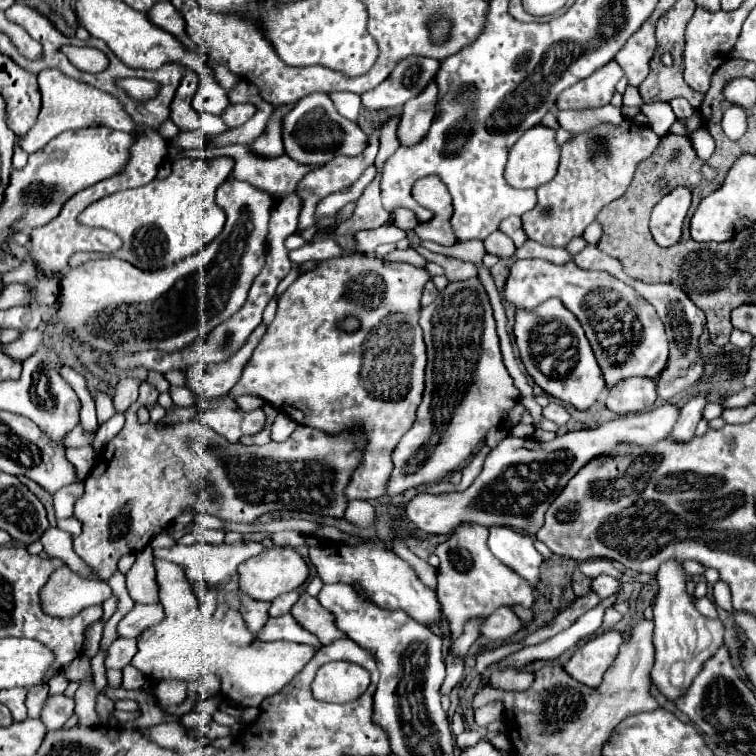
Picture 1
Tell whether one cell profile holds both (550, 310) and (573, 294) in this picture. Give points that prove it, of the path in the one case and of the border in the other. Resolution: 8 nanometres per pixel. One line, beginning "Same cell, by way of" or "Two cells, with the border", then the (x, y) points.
Two cells, with the border (516, 308), (531, 310), (537, 308), (541, 303), (548, 301), (550, 298), (558, 298), (577, 317), (577, 321), (583, 326), (583, 331), (592, 348)

